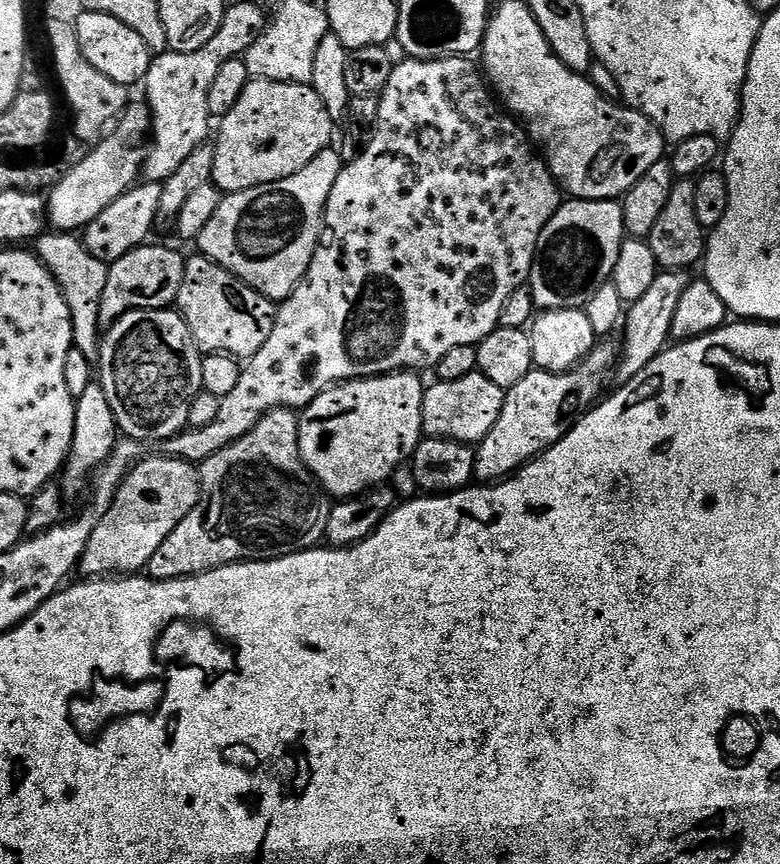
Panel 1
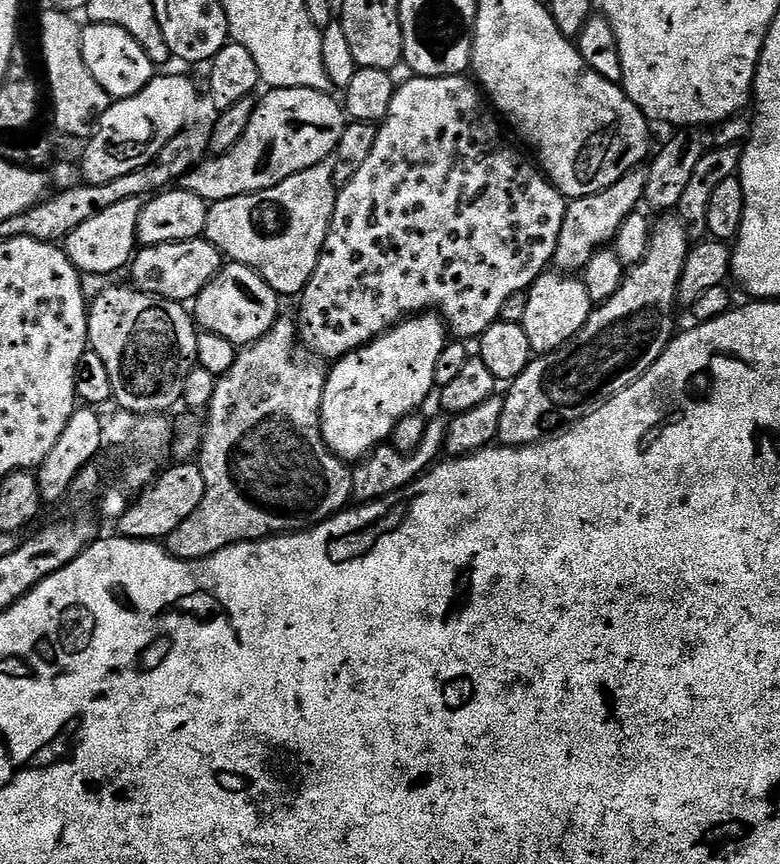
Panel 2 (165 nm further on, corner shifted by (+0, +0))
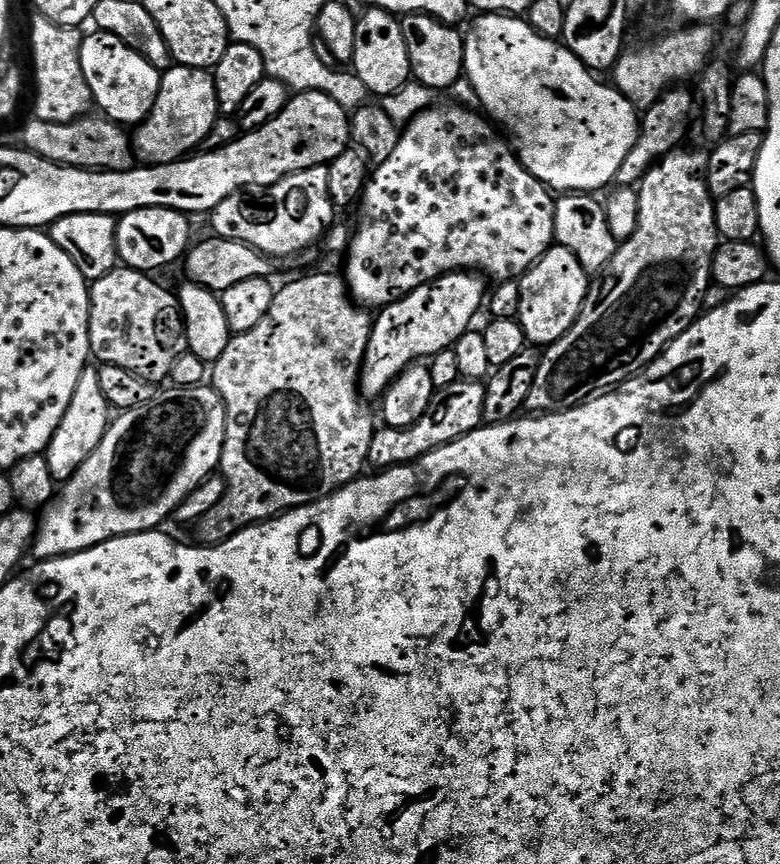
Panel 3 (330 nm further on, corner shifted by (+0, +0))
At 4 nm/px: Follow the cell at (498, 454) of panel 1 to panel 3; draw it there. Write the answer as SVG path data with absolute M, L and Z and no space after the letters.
M677 150L671 152L668 156L664 156L640 181L638 185L640 209L638 210L638 226L634 230L634 234L629 240L623 241L617 247L614 258L610 258L608 265L589 283L584 305L574 322L574 326L570 326L568 333L562 338L558 338L558 342L547 345L543 349L538 366L538 378L534 378L532 389L528 395L527 407L533 413L563 412L566 408L574 408L577 404L583 404L585 400L590 400L593 396L603 393L605 390L611 390L623 384L624 381L631 380L633 376L639 376L652 361L660 357L661 352L668 347L671 340L677 340L701 315L703 296L706 294L708 286L713 283L712 263L716 257L716 250L722 243L722 237L720 231L716 229L714 197L710 194L708 182L705 179L708 174L708 152L704 150L702 152L684 151Z

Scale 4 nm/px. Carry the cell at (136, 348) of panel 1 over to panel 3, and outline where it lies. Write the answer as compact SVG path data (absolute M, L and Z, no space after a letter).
M117 266L110 274L95 281L90 288L90 346L92 356L100 364L122 366L144 380L167 381L172 374L174 362L188 351L188 339L184 329L184 315L180 313L180 301L175 291L167 292L160 284L155 284L151 275L135 272L132 268Z

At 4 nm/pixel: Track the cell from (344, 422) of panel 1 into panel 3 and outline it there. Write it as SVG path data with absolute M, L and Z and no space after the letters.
M467 271L449 272L431 284L423 284L393 304L379 309L372 321L370 342L360 368L360 391L365 397L383 397L384 391L412 364L427 361L456 345L473 327L472 319L486 304L485 281Z

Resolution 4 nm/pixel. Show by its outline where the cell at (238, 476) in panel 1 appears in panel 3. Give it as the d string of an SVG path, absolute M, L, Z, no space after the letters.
M316 272L313 276L290 281L284 289L281 287L270 310L266 310L266 318L262 318L262 322L258 322L254 330L235 333L228 341L226 350L222 350L222 358L218 358L210 368L211 387L216 389L226 406L226 442L222 446L222 458L218 469L219 475L224 478L225 489L218 506L214 506L214 510L207 512L195 525L201 545L220 544L224 540L229 540L234 534L238 534L243 528L250 527L251 524L263 524L283 512L288 512L291 508L301 508L313 504L315 500L321 500L323 496L331 496L333 492L357 479L365 471L370 454L370 442L378 427L377 421L372 421L371 410L363 404L365 401L360 391L360 368L364 364L366 346L370 342L373 319L373 313L367 307L353 300L343 275Z

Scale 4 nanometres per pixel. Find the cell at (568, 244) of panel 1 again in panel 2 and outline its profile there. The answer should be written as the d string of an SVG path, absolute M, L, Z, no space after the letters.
M633 170L622 178L618 178L614 186L598 194L573 199L568 205L562 222L562 230L558 234L558 244L554 255L555 267L564 274L576 274L583 270L594 253L615 241L616 231L620 229L624 219L637 211L638 205L643 201L645 188L646 171Z

